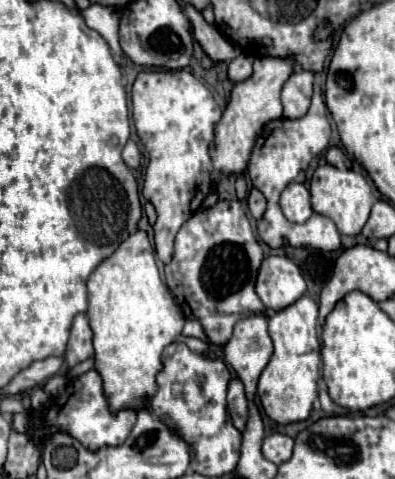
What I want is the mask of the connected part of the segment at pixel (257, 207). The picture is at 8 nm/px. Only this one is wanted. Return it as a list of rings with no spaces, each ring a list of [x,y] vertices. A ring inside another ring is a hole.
[[[253,188],[253,190],[249,192],[247,204],[249,204],[251,216],[253,216],[255,220],[261,220],[261,218],[263,218],[263,212],[265,212],[265,208],[267,208],[267,200],[265,200],[265,196],[263,196],[257,188]]]

